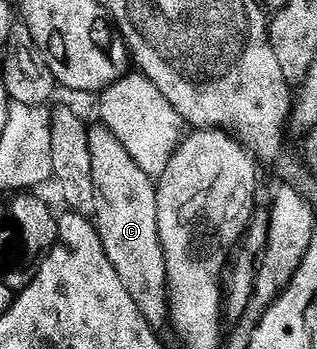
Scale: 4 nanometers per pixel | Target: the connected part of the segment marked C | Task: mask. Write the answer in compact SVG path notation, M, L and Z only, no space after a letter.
M107 128L90 129L89 150L93 154L93 182L99 192L101 212L107 215L107 220L97 224L107 257L152 328L162 329L162 324L169 320L169 293L165 250L157 224L156 181L137 166L129 150Z

